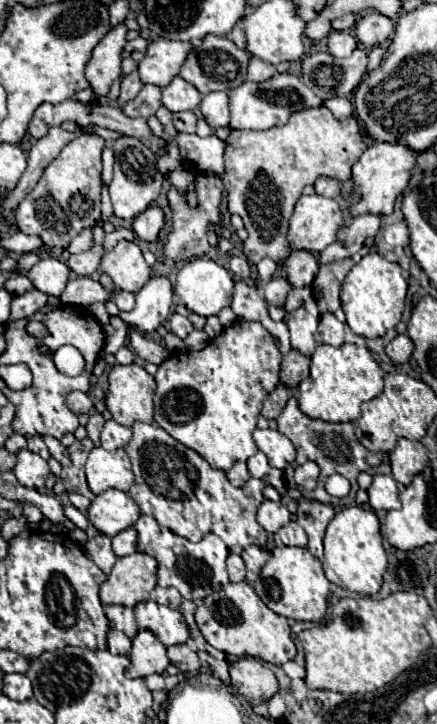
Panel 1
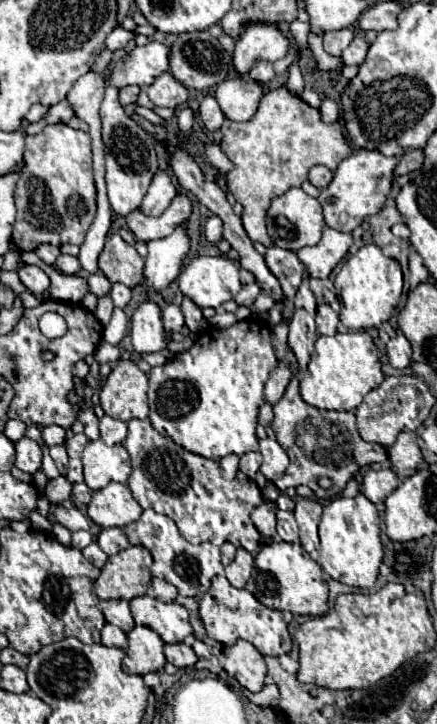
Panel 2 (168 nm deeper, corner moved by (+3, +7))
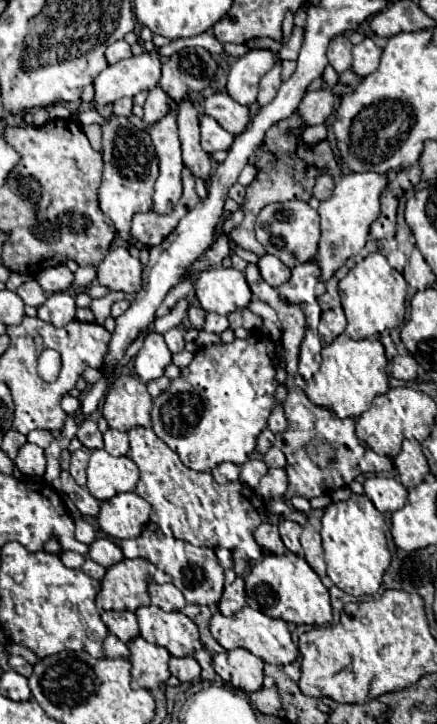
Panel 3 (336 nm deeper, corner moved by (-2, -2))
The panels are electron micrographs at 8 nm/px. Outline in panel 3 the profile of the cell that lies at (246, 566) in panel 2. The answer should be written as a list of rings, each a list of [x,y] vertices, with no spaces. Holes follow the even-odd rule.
[[[236,577],[236,581],[232,585],[226,585],[224,587],[222,599],[218,601],[216,607],[218,607],[218,611],[222,615],[234,615],[244,605],[246,605],[246,599],[244,599],[244,579],[242,577]]]

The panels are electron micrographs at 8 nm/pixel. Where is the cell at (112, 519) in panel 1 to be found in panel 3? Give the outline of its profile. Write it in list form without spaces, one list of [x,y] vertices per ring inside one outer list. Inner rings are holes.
[[[118,493],[100,503],[98,523],[114,539],[132,539],[142,533],[150,519],[150,503],[136,493]]]

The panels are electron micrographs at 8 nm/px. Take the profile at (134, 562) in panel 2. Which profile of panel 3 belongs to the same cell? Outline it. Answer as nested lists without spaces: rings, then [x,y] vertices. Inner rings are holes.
[[[122,559],[106,571],[96,605],[104,611],[136,611],[138,607],[150,605],[148,581],[150,561]]]

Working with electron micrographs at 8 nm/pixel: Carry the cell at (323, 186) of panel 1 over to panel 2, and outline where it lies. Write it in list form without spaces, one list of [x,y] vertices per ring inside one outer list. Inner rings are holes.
[[[313,166],[309,170],[309,182],[319,190],[325,190],[331,180],[333,180],[333,172],[325,166]]]

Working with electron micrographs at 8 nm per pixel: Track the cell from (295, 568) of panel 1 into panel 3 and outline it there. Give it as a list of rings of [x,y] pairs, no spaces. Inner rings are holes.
[[[290,551],[284,555],[270,553],[250,569],[244,583],[246,603],[268,617],[280,617],[286,623],[296,625],[328,625],[333,619],[328,589],[302,555]]]

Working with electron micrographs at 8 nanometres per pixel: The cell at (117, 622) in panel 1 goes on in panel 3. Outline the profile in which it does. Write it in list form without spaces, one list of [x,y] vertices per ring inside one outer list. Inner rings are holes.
[[[104,611],[102,623],[108,627],[112,635],[116,635],[120,641],[128,643],[130,639],[140,635],[140,627],[136,621],[136,615],[130,611]]]

